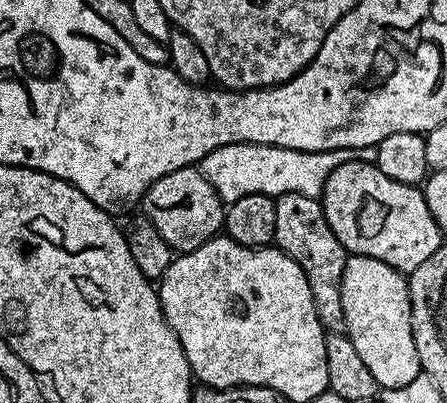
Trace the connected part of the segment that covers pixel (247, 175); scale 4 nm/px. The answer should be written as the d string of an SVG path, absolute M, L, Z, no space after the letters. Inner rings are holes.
M234 143L213 149L205 158L199 160L199 172L205 176L213 189L219 194L224 204L241 201L241 197L249 197L253 193L278 197L285 193L301 193L310 199L319 199L325 189L325 181L329 181L329 173L337 169L337 165L345 165L349 161L374 163L377 147L358 147L357 149L337 149L336 151L298 151L273 145L257 145L256 143Z

